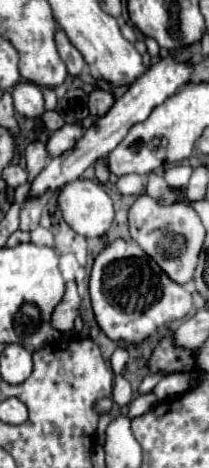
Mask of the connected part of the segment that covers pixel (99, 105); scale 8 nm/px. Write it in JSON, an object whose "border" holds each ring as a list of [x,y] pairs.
{"border":[[[96,89],[90,93],[90,99],[88,99],[88,109],[90,109],[90,115],[94,117],[102,117],[108,113],[108,109],[114,105],[114,97],[112,93],[108,91],[102,91],[102,89]]]}

